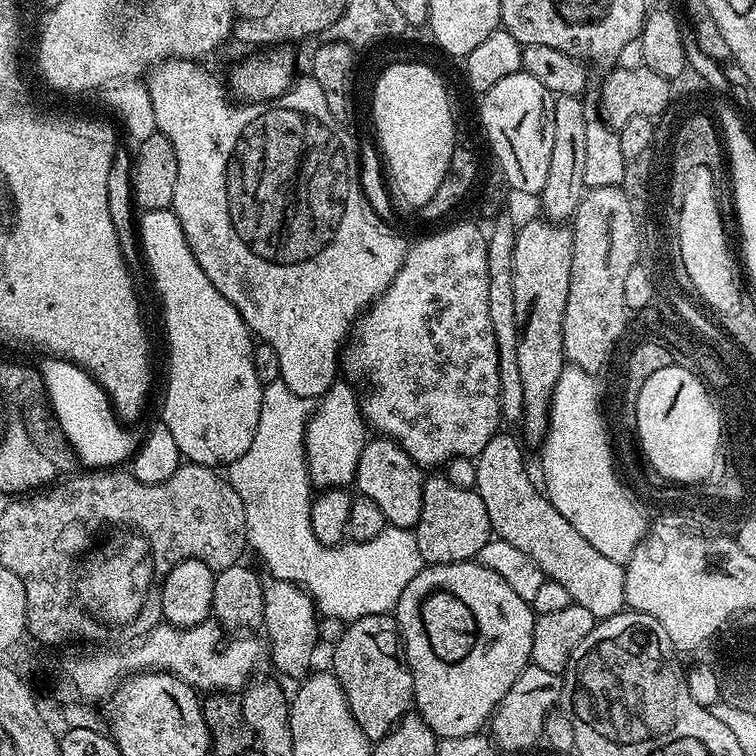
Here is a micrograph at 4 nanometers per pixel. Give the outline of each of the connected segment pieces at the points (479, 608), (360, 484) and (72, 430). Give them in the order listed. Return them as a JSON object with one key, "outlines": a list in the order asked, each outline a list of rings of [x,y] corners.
{"outlines":[[[[467,560],[421,568],[410,586],[402,590],[394,615],[412,675],[415,711],[440,740],[477,735],[483,729],[480,727],[491,721],[502,698],[506,698],[506,690],[514,686],[518,674],[531,661],[536,621],[531,603],[520,598],[502,575],[476,560]]],[[[376,436],[369,439],[359,458],[354,486],[363,496],[373,498],[381,507],[385,521],[392,527],[415,529],[422,512],[421,486],[424,472],[402,450],[400,444],[388,437]]],[[[46,356],[42,359],[44,360],[40,365],[37,365],[36,370],[42,377],[52,413],[54,413],[63,434],[74,449],[77,459],[82,464],[84,462],[83,465],[92,470],[106,470],[121,465],[118,463],[124,460],[125,462],[129,461],[139,449],[142,443],[141,437],[138,438],[136,433],[128,430],[129,427],[117,417],[104,388],[84,368],[80,368],[71,360],[53,356]]]]}

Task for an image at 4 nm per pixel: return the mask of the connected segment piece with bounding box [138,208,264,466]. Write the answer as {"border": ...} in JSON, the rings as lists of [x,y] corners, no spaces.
{"border":[[[163,208],[144,212],[141,217],[138,240],[160,291],[164,332],[168,335],[168,389],[164,392],[162,423],[174,434],[185,461],[227,466],[250,450],[258,414],[262,414],[264,385],[254,370],[253,334],[242,314],[218,294],[198,266],[176,213]]]}

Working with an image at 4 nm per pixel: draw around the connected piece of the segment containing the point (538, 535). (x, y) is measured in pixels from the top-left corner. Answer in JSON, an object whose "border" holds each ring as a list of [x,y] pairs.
{"border":[[[504,435],[490,438],[475,457],[478,470],[475,489],[482,502],[486,502],[486,514],[490,514],[495,539],[510,542],[515,549],[532,558],[547,579],[560,583],[569,592],[573,604],[590,610],[597,621],[625,611],[624,564],[606,558],[606,554],[598,554],[598,550],[594,550],[594,546],[558,514],[537,481],[535,484],[531,474],[524,469],[524,452],[519,442]]]}

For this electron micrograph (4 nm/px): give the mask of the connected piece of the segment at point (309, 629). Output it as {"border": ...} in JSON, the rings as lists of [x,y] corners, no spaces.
{"border":[[[269,579],[265,583],[262,628],[263,631],[268,631],[266,640],[270,645],[270,660],[276,663],[281,677],[304,678],[313,671],[312,655],[316,652],[316,639],[320,636],[319,622],[321,623],[318,619],[316,601],[309,596],[305,588],[285,580]]]}

